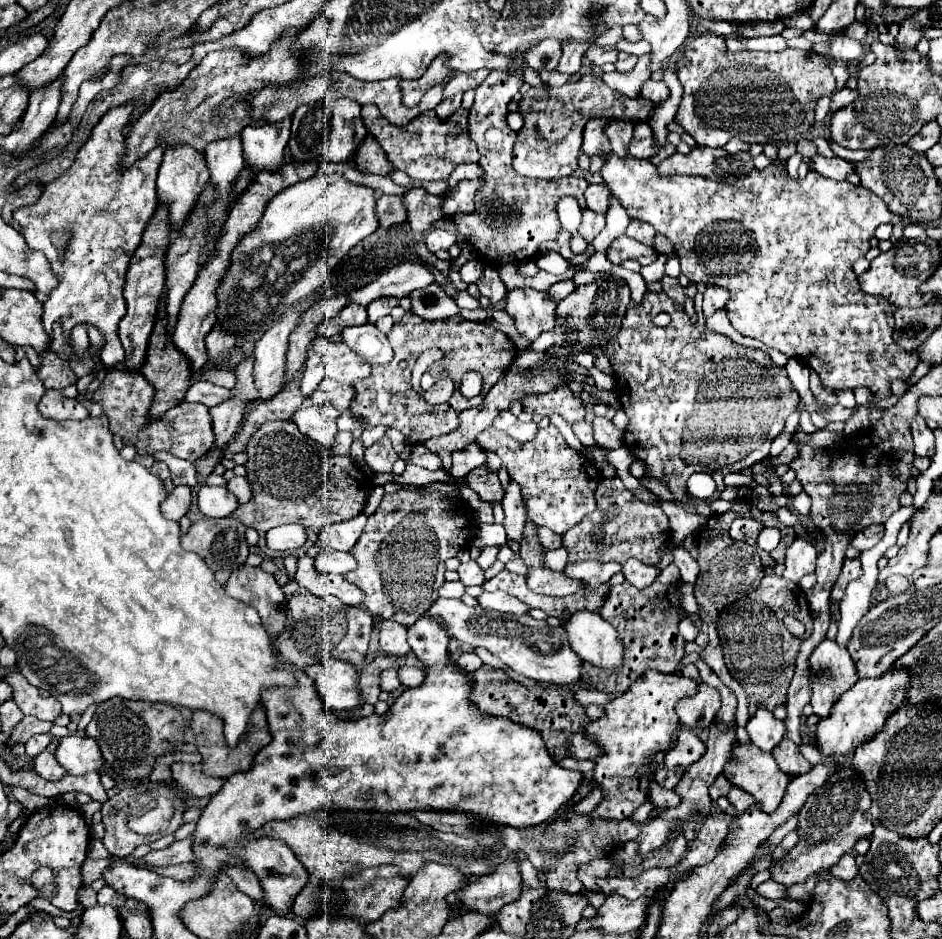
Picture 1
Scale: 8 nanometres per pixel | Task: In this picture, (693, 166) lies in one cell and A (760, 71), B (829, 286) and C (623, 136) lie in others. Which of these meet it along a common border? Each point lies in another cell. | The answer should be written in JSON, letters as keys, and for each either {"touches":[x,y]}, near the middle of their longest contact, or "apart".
{"A":{"touches":[709,146]},"B":{"touches":[703,176]},"C":"apart"}

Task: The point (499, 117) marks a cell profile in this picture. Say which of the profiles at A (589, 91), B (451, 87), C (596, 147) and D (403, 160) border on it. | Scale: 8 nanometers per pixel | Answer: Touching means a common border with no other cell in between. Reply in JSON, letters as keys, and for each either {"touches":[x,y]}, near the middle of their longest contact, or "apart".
{"A":{"touches":[527,175]},"B":{"touches":[483,80]},"C":"apart","D":{"touches":[471,137]}}

